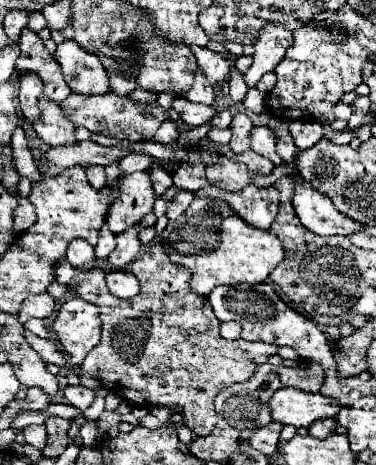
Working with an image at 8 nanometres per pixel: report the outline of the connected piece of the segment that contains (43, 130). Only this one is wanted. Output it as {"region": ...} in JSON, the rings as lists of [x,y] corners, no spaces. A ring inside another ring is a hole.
{"region":[[[41,96],[39,98],[39,108],[41,108],[41,120],[35,122],[33,128],[47,146],[77,144],[75,126],[65,116],[61,116],[61,108],[59,108],[57,102]]]}

